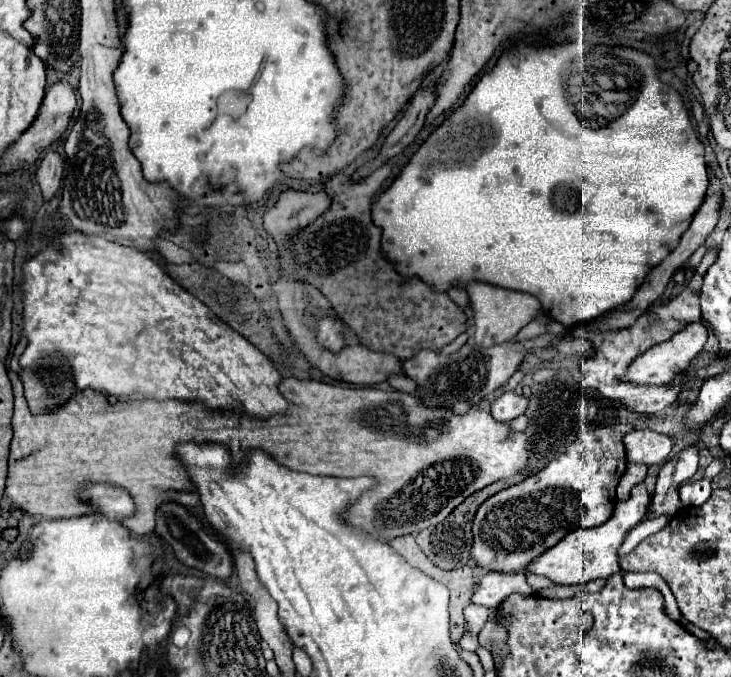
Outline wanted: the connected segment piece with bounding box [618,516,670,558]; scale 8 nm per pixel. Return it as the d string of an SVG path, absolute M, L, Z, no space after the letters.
M659 516L651 518L644 523L633 528L627 535L624 543L618 551L618 556L621 558L631 551L633 551L639 542L645 539L647 536L658 532L663 529L669 522L670 518L667 519L666 516Z

